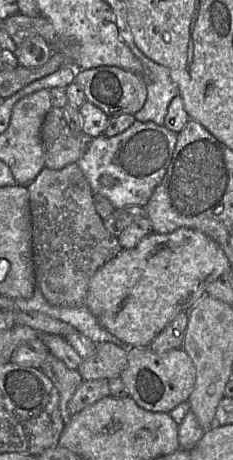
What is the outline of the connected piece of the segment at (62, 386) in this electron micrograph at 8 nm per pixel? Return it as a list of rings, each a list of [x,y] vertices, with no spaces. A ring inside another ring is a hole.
[[[48,354],[40,370],[51,380],[59,394],[60,414],[65,424],[71,419],[68,410],[68,403],[72,399],[83,378],[78,370],[71,370],[56,358],[53,354]]]

